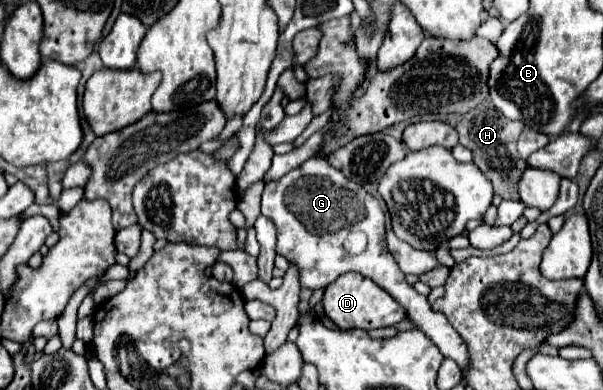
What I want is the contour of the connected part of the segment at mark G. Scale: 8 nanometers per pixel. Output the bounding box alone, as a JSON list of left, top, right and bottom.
[262,156,470,372]

